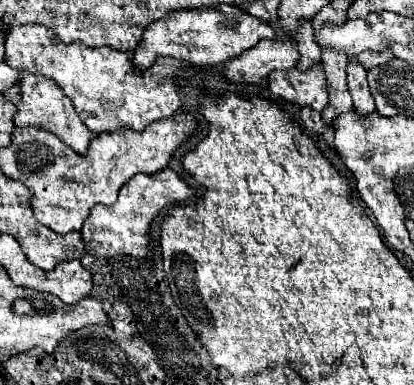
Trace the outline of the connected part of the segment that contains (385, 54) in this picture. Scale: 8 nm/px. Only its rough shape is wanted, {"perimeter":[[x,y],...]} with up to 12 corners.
{"perimeter":[[390,49],[360,53],[356,61],[364,69],[386,65],[394,59]]}

